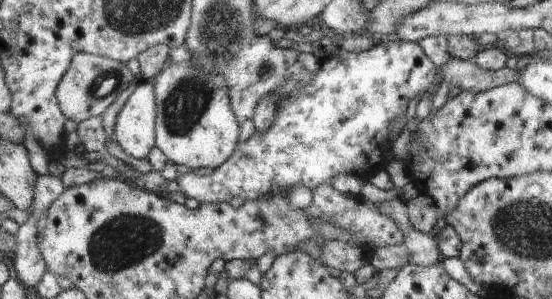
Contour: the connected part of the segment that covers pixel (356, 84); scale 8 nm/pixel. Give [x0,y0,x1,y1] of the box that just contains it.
[176,38,436,204]

